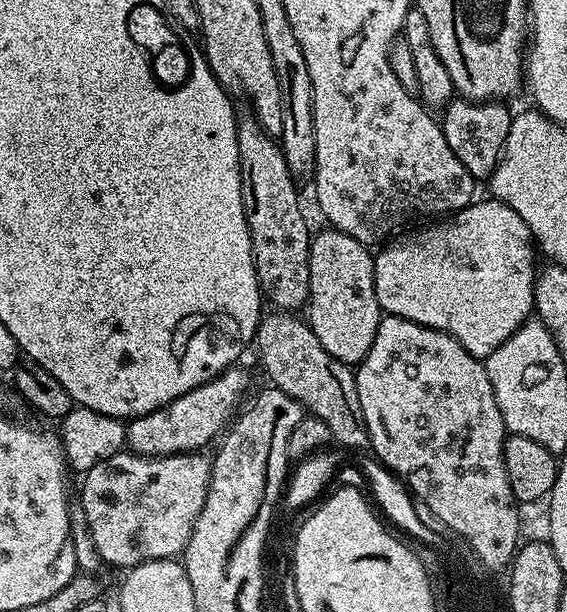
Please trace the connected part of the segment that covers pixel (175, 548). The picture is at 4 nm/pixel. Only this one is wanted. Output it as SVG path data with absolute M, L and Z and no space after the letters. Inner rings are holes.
M121 452L94 464L84 475L84 487L78 491L82 508L89 521L90 533L100 553L101 563L131 568L159 558L176 558L183 555L202 504L206 504L206 492L212 476L212 463L204 452L167 454L150 458L147 454Z

